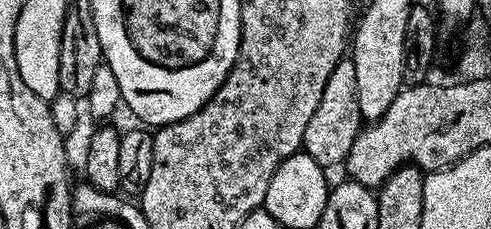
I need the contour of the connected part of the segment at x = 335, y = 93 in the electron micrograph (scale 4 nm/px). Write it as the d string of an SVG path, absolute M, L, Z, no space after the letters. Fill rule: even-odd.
M348 58L335 65L324 80L324 89L320 92L318 102L306 122L306 130L302 130L302 142L299 151L309 156L315 164L329 166L345 159L348 155L350 138L354 138L354 130L366 120L366 109L362 102L362 94L358 90L358 70L355 59Z

